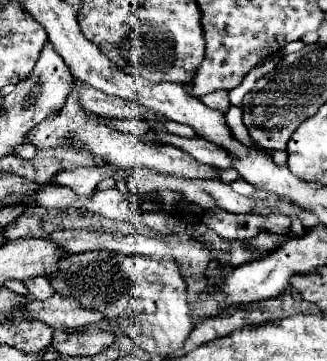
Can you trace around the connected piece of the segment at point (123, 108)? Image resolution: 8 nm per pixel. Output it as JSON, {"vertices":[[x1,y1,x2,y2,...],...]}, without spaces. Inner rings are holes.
{"vertices":[[84,87,84,95,80,95,80,101,86,105,90,113,104,115,104,117,116,117,116,119,140,119,142,107,132,101,114,99,114,95,106,95,96,91,94,87]]}

